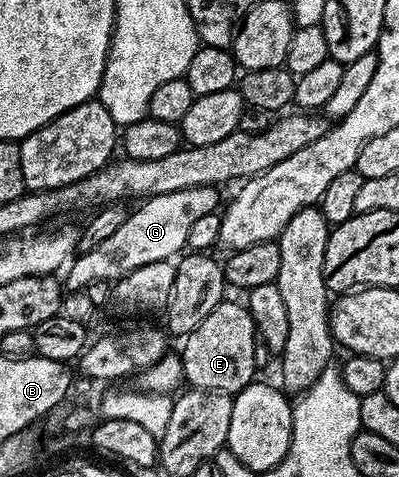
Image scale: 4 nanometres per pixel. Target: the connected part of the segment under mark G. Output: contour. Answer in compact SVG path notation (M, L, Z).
M192 186L188 190L176 190L172 194L143 199L139 203L142 205L127 215L124 226L119 226L107 240L100 242L96 250L88 250L73 257L69 265L70 273L64 276L65 287L85 290L94 280L117 282L140 266L177 257L186 248L192 222L197 222L203 214L219 207L218 192L215 186Z

